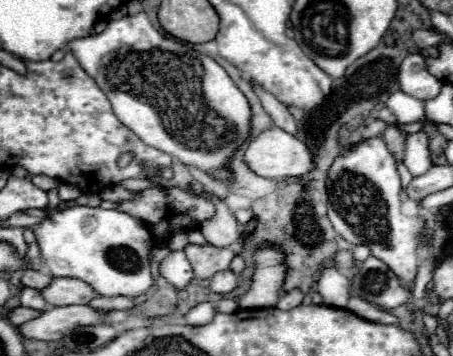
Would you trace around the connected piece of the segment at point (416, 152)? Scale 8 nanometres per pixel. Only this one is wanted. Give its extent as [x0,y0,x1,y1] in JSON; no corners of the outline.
[405,131,433,175]

